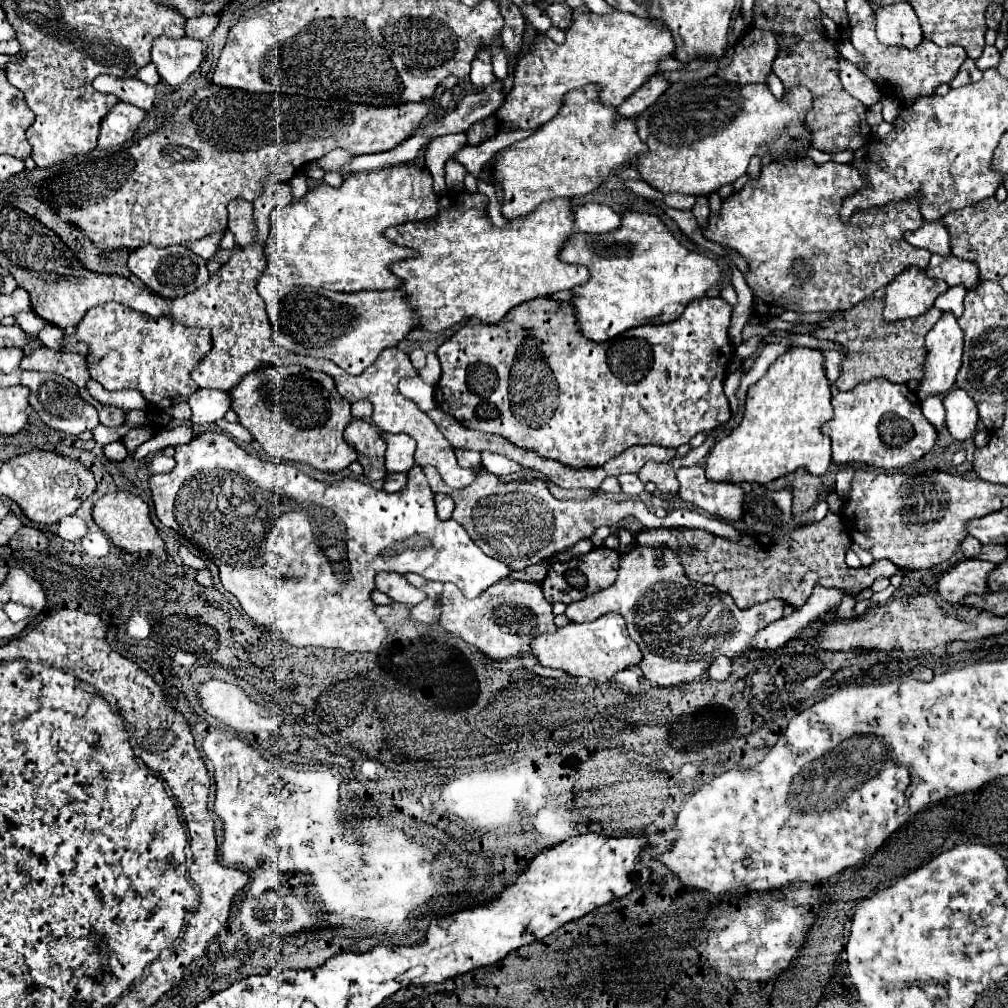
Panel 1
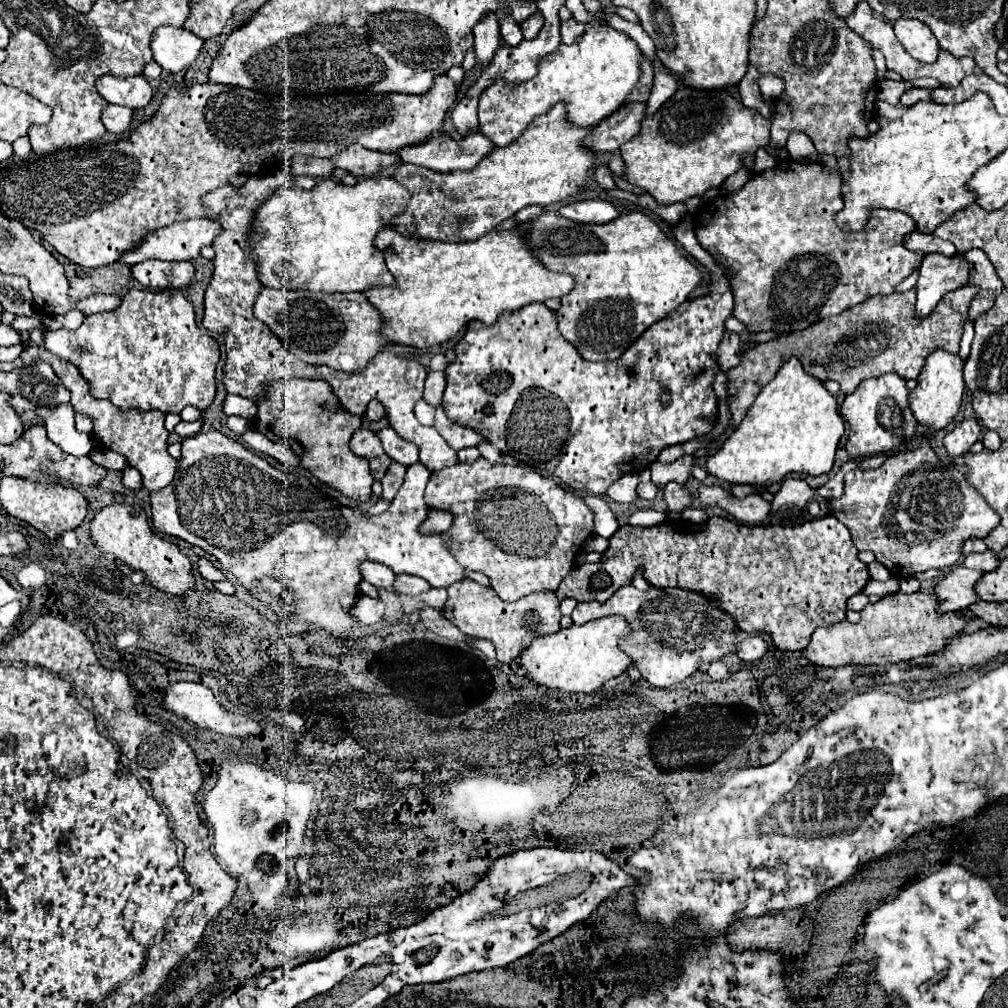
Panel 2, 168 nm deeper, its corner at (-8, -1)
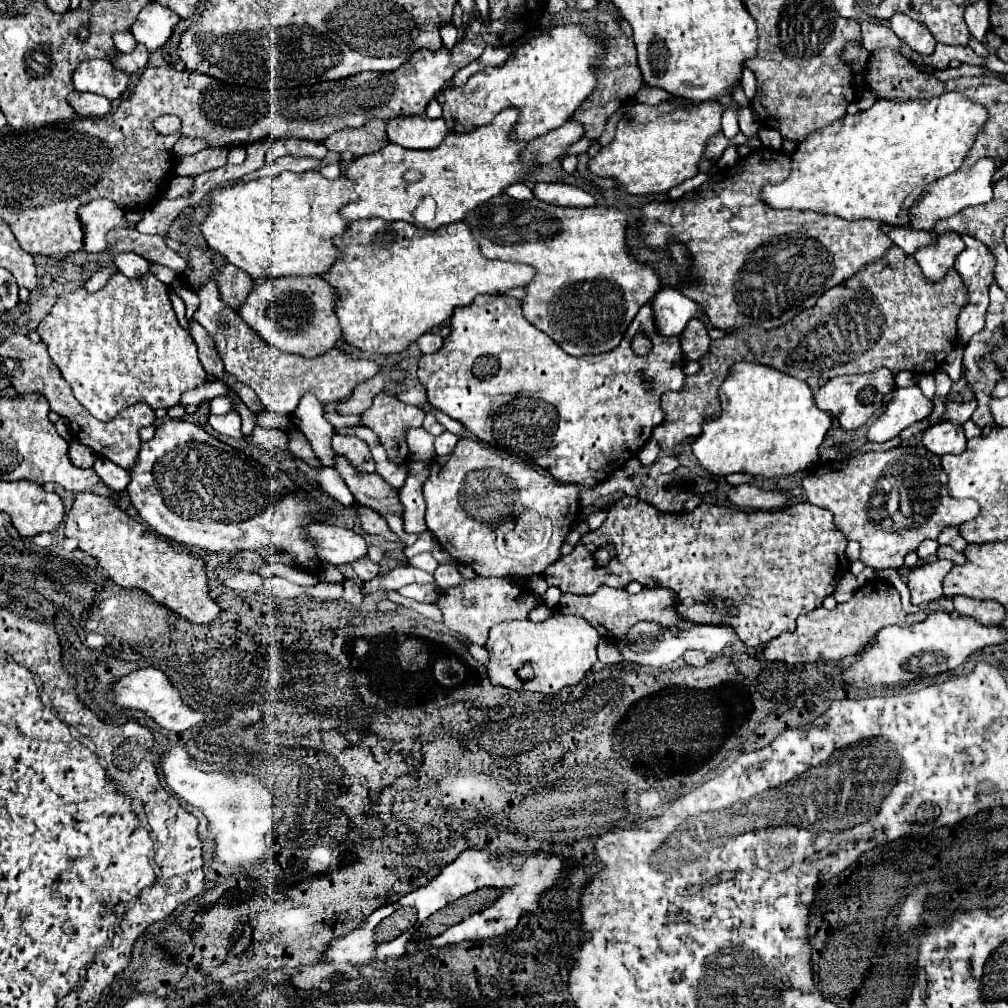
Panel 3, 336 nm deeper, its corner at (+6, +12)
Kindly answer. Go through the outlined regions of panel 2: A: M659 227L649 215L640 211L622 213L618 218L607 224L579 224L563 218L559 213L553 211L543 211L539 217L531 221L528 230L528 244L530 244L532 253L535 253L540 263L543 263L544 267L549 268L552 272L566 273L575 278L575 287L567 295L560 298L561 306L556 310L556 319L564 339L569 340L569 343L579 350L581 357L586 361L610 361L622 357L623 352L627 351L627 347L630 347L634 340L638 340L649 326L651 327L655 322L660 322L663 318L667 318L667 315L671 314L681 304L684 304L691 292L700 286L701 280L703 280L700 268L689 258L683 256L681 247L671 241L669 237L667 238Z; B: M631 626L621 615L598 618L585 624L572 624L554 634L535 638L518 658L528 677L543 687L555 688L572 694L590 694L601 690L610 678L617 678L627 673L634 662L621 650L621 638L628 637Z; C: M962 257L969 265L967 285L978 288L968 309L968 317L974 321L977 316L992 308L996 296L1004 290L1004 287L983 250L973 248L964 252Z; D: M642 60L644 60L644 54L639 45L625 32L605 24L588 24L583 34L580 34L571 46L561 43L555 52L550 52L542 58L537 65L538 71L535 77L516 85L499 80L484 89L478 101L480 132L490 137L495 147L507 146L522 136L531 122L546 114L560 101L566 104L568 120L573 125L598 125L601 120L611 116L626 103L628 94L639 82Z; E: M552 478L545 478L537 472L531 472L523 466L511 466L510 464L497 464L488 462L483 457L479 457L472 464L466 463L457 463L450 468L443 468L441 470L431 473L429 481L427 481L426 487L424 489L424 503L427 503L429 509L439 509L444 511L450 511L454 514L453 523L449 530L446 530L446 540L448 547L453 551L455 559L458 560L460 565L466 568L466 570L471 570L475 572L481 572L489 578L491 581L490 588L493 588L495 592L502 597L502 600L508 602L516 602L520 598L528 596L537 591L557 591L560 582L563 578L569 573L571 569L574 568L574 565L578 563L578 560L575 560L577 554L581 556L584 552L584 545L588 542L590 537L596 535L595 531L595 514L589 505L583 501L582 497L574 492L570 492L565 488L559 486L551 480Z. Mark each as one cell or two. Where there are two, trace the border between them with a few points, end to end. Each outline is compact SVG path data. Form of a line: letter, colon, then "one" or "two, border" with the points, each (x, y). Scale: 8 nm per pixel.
A: one
B: one
C: one
D: one
E: one

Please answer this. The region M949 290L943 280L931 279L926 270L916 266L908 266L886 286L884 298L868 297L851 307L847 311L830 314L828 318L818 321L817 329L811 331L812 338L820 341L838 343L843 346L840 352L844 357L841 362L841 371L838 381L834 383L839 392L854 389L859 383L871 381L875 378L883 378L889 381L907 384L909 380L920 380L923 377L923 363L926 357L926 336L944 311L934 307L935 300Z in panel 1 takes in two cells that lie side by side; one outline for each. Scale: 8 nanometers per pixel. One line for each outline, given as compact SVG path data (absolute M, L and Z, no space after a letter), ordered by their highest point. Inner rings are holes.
M908 266L886 286L883 317L888 322L919 317L948 290L943 280L931 279L926 270Z
M868 297L859 302L859 304L851 307L847 311L840 311L830 314L828 318L818 321L817 329L811 331L812 338L820 341L838 343L843 346L840 352L844 357L841 362L841 371L838 381L834 383L839 389L839 392L849 391L854 389L859 383L871 381L875 378L883 378L889 381L907 384L909 380L920 380L923 377L923 363L926 357L925 341L926 336L939 318L944 315L944 311L938 307L931 306L923 315L906 320L890 321L883 317L885 301L884 298L877 299Z

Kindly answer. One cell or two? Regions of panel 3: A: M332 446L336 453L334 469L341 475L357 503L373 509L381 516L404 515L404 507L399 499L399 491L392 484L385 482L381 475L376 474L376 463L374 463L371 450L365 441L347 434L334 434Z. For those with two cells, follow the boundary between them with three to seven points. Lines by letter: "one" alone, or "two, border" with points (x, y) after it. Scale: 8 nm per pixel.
A: two, border (336, 455), (340, 454), (358, 472), (375, 474)

